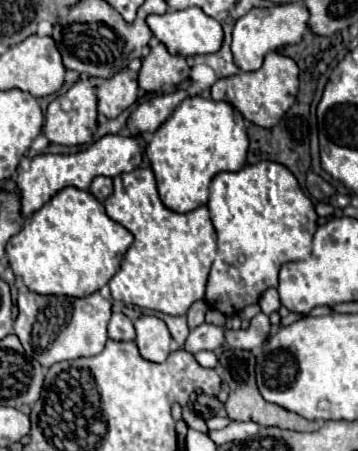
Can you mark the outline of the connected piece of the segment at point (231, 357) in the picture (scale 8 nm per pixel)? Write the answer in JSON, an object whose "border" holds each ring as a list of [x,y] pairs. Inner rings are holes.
{"border":[[[227,349],[219,357],[219,375],[229,385],[229,399],[225,401],[225,409],[229,419],[233,421],[255,421],[257,425],[263,425],[263,427],[281,427],[281,429],[295,429],[295,431],[315,431],[323,425],[323,421],[303,419],[297,413],[291,413],[261,397],[255,385],[255,357],[251,355],[251,351]]]}

